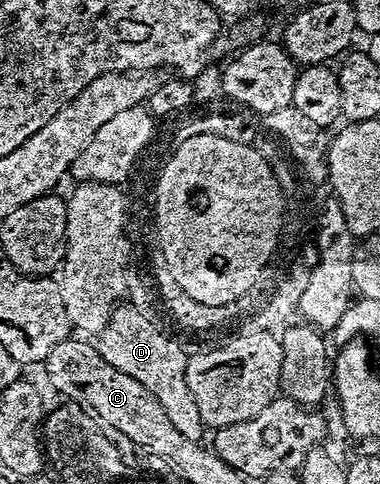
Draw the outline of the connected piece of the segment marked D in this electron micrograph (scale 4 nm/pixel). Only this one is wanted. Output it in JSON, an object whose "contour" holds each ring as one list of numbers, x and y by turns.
{"contour":[[126,317,123,321,118,321,113,324,114,338,104,345,102,357,108,359,108,363,112,363,112,367,116,367,116,371,124,371,124,375,132,375,132,379,136,379,136,383,148,387,148,391,156,399,156,403,160,403,160,407,164,407,164,415,168,415,172,427,176,427,176,431,180,431,180,435,184,435,184,439,201,442,204,426,200,407,196,407,194,396,188,385,188,375,186,374,188,353,185,353,172,338,165,337,152,322,145,321,142,317]]}

